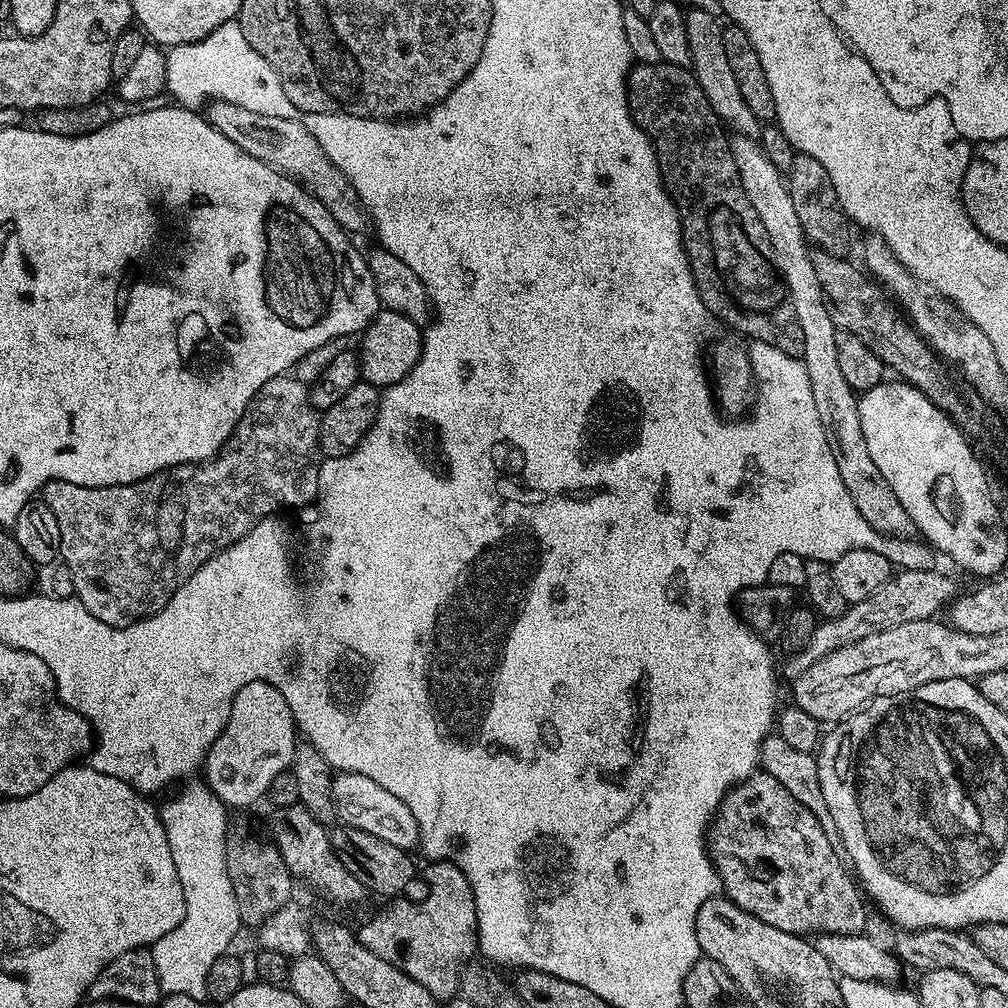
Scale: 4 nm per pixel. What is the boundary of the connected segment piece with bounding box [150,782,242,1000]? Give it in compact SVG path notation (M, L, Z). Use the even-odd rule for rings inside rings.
M197 782L193 788L185 790L181 796L168 800L159 809L160 820L166 830L168 858L173 872L178 874L178 882L182 882L182 894L186 902L186 914L182 922L170 934L162 934L158 942L150 945L154 958L154 970L158 970L158 982L161 993L170 996L189 996L194 1000L204 1000L208 994L206 974L210 974L210 966L219 956L227 953L230 940L242 927L238 902L234 898L234 886L230 882L230 874L226 870L226 842L230 825L228 825L229 809L219 803L215 794L203 783Z

